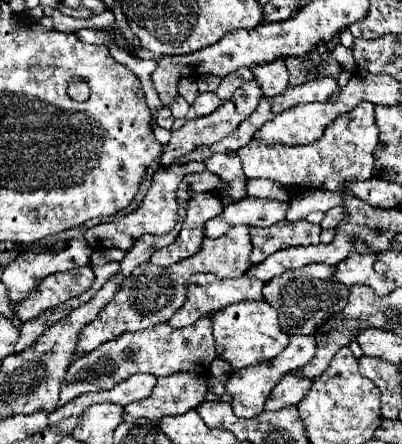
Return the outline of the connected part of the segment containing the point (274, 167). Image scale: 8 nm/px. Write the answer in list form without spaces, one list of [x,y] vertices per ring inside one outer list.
[[[368,101],[358,103],[352,111],[338,115],[326,129],[324,135],[310,145],[276,145],[266,147],[250,141],[238,151],[244,175],[248,179],[272,179],[284,185],[314,183],[314,187],[324,187],[328,191],[338,191],[346,187],[346,181],[370,179],[374,165],[374,149],[378,145],[378,127],[374,117],[374,105]]]

